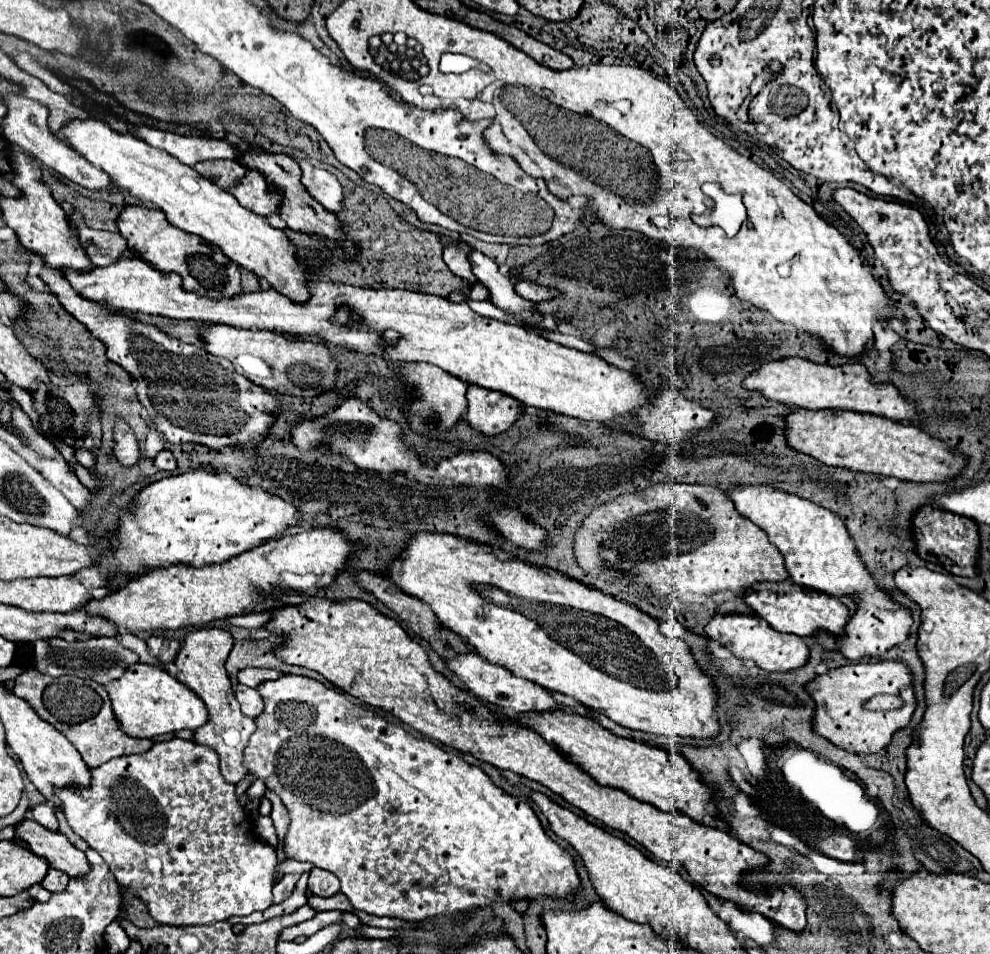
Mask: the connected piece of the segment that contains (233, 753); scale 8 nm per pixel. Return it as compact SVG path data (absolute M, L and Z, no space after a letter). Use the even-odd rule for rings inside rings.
M199 628L199 630L193 630L187 634L187 638L179 650L179 656L175 658L175 666L179 670L179 674L177 674L179 682L189 686L191 690L207 690L207 692L195 692L207 706L209 722L195 730L193 742L213 748L219 754L219 766L221 766L223 778L229 784L239 784L247 776L245 766L241 764L241 756L253 734L255 724L253 724L253 718L247 718L241 712L235 692L233 692L231 678L225 670L225 660L229 656L231 648L233 648L233 638L231 638L229 630Z

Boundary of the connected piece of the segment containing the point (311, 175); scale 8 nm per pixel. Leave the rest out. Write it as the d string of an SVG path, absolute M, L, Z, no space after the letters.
M295 158L295 162L299 164L301 172L303 172L303 186L307 188L307 192L319 202L323 204L329 212L339 212L341 210L341 200L343 200L343 190L339 180L321 168L315 168L313 164L309 164L303 158Z

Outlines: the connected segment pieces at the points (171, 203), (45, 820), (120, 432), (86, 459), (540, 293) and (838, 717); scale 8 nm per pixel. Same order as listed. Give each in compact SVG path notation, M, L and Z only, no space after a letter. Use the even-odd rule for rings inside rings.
M101 118L69 120L59 134L85 160L103 170L117 188L163 210L173 226L219 246L235 264L265 278L281 294L289 296L289 300L305 300L305 296L309 296L309 292L305 292L307 272L301 272L301 264L295 262L293 244L283 230L271 228L267 218L245 210L235 196L199 176L191 166L181 164L167 152L155 150L131 134L113 130Z
M39 804L39 806L35 806L33 808L33 818L41 826L45 826L45 828L49 828L53 832L59 830L59 824L57 824L57 818L55 818L55 808L51 804Z
M117 422L115 426L115 454L123 466L131 466L139 460L137 438L125 422Z
M85 449L75 450L75 458L92 474L95 474L95 472L97 472L96 465L94 464L94 459L89 451Z
M517 282L515 284L515 292L521 298L531 300L531 302L541 302L541 300L547 300L547 298L553 298L555 296L553 292L545 292L545 288L541 288L537 284L523 284L523 282Z
M875 662L875 664L849 664L849 666L841 666L841 668L833 668L829 670L829 674L821 674L817 678L813 678L811 682L807 682L805 692L813 698L815 702L815 710L813 710L813 730L827 738L829 742L833 742L835 746L849 750L849 752L857 752L857 754L875 754L881 748L885 748L893 736L895 730L905 728L909 724L909 718L915 710L915 698L913 698L913 684L911 684L911 672L905 664L901 662ZM877 694L893 694L899 696L903 700L903 706L897 710L887 710L887 712L867 712L861 708L861 704Z

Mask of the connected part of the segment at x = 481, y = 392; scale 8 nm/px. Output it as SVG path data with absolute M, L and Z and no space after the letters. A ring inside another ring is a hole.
M470 385L467 393L467 414L465 420L479 432L495 436L505 432L519 416L521 402L477 385Z

